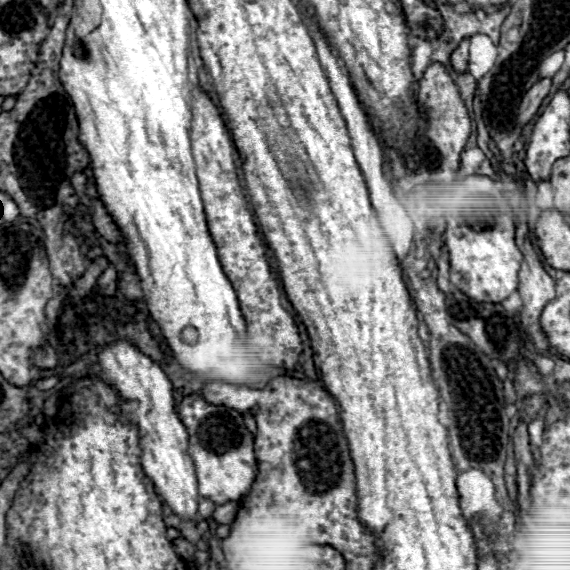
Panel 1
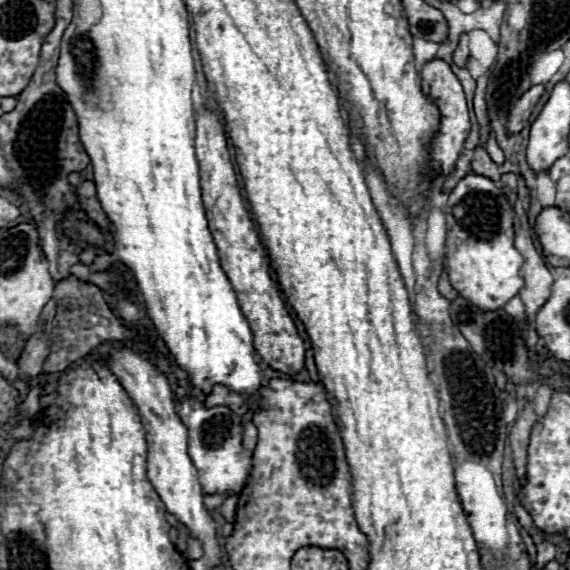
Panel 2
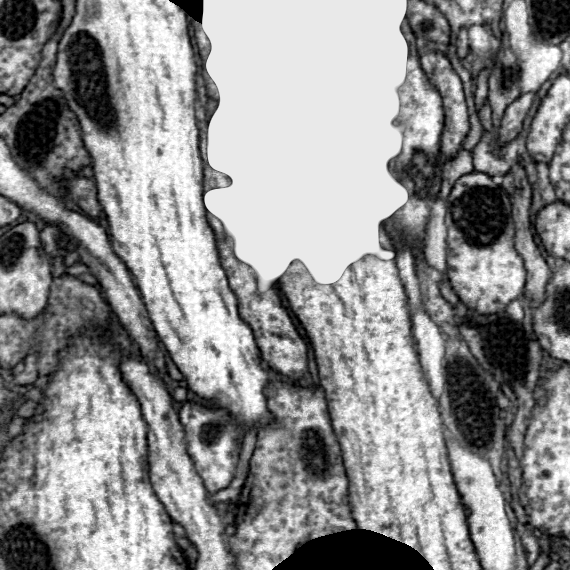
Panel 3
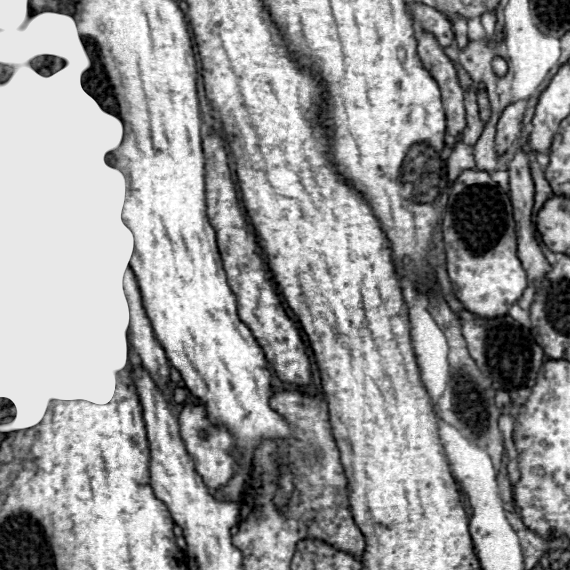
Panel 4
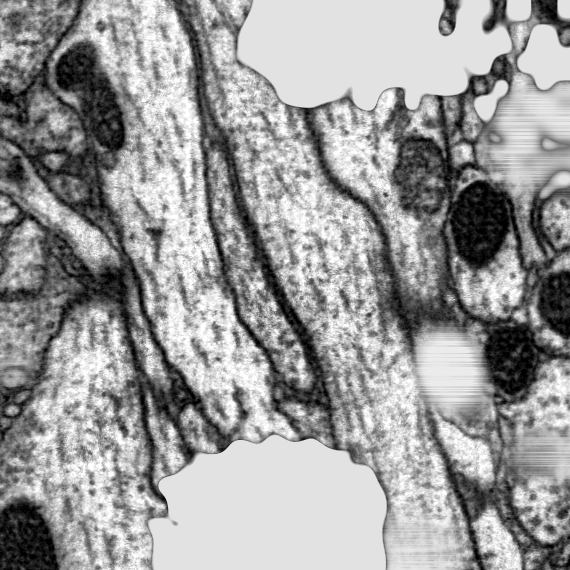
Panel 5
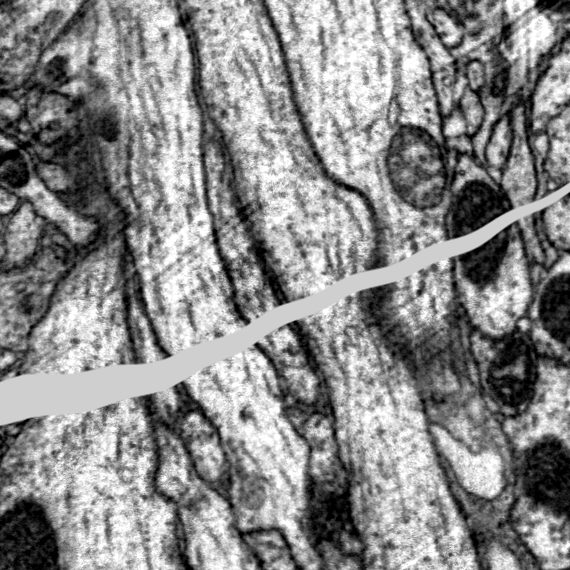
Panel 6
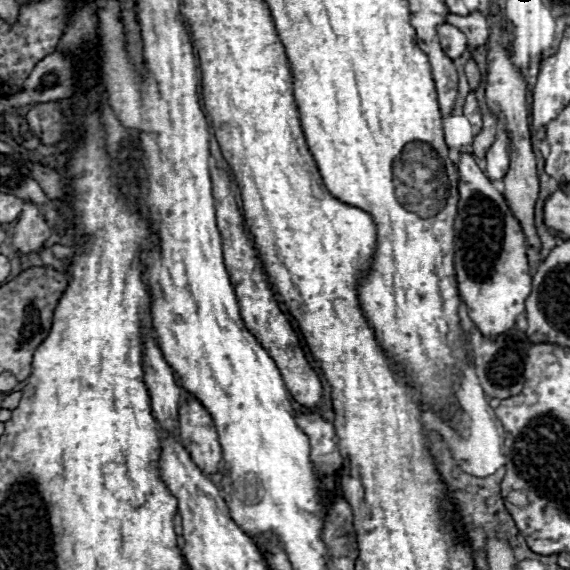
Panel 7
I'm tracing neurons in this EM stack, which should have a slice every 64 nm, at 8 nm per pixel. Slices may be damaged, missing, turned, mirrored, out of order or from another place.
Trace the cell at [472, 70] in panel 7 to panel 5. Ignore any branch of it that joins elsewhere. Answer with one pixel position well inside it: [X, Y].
[478, 85]

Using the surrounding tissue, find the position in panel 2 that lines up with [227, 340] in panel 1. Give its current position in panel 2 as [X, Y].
[227, 340]

